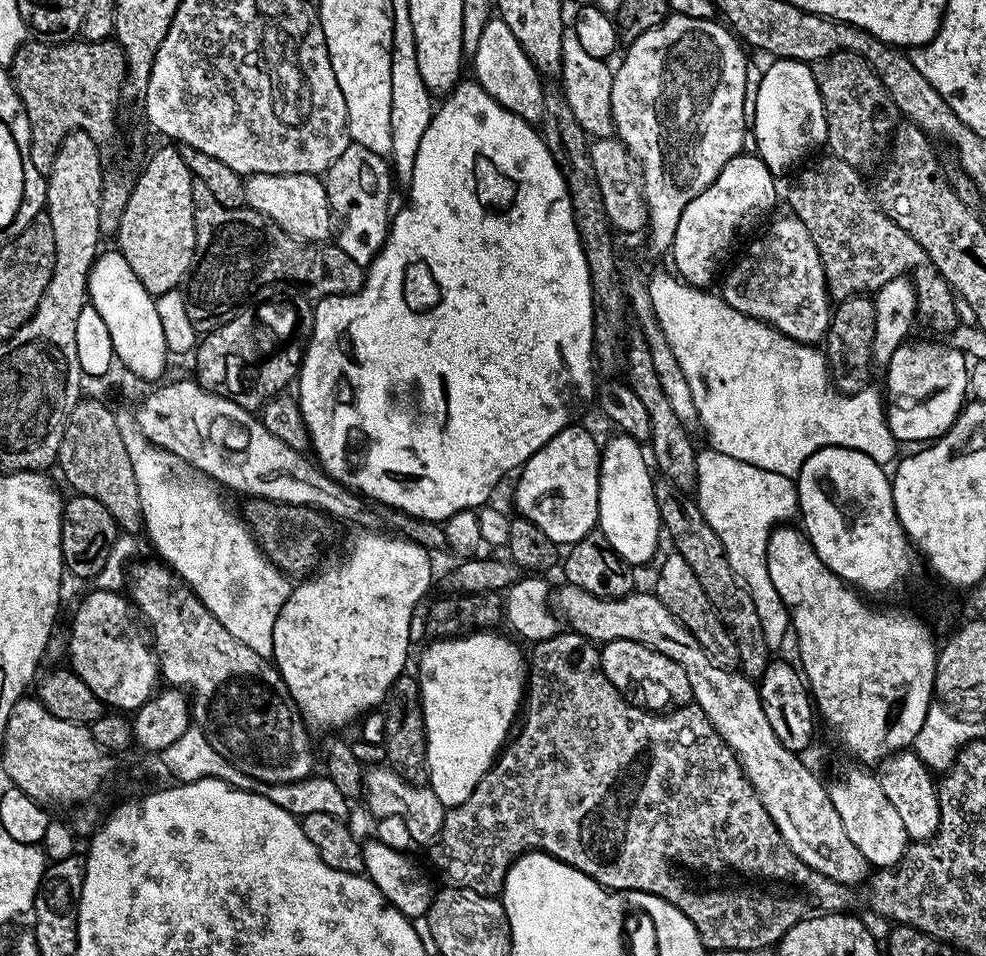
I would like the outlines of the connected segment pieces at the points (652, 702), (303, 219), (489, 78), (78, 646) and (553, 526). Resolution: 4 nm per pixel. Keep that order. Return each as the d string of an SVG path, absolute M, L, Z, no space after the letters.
M629 640L607 641L600 648L600 665L615 688L619 688L633 704L649 712L663 714L692 700L692 687L690 678L686 678L686 670L682 670L678 662L666 658L666 654L655 652L645 644Z
M254 174L245 179L244 202L247 207L270 218L286 234L297 240L324 242L333 235L334 213L328 204L324 182L319 175Z
M489 18L482 30L482 38L478 38L478 50L471 52L470 60L472 60L472 72L476 75L473 76L475 83L480 84L482 90L486 90L490 98L494 98L494 102L518 114L518 118L529 122L540 121L546 91L546 85L543 84L545 81L504 20Z
M92 592L77 606L72 616L72 629L66 632L72 671L112 710L140 708L158 688L156 657L149 641L148 644L144 641L135 619L137 617L127 595Z
M578 424L563 428L532 455L520 469L520 476L514 492L517 512L523 519L532 521L551 541L558 546L571 546L591 533L599 523L600 511L600 454L601 447L595 438Z

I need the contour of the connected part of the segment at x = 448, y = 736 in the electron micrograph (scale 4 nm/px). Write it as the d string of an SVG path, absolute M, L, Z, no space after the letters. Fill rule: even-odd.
M477 630L459 636L433 639L431 641L432 645L420 656L420 672L418 671L418 679L420 681L422 714L425 716L426 784L427 787L434 790L434 794L438 794L438 802L442 802L445 809L457 808L459 804L466 802L466 798L470 798L470 794L474 794L478 782L482 782L484 775L486 775L486 773L492 769L492 765L496 763L502 749L505 747L506 741L509 739L510 733L513 731L514 725L517 723L518 713L521 711L522 701L526 696L526 656L525 653L524 656L520 653L519 646L515 644L517 641L515 639L512 640L507 640L506 637L499 636L496 630Z

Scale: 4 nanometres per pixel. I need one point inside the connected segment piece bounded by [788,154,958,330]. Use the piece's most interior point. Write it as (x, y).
(861, 247)

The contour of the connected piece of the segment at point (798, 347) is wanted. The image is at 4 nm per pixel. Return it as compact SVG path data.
M671 271L668 272L653 274L652 280L647 281L648 293L654 314L662 326L662 334L666 334L666 342L670 342L674 358L678 358L678 366L682 366L686 382L690 382L699 427L704 427L712 443L709 445L715 451L750 462L750 466L762 466L762 470L774 470L774 474L793 478L799 476L806 458L823 448L853 448L885 466L897 459L898 441L892 437L888 425L881 389L879 392L876 386L869 386L858 395L860 424L836 424L846 396L833 384L828 360L817 345L803 344L783 336L779 330L761 320L734 310L734 306L727 304L719 295L711 296L711 291L685 284Z

